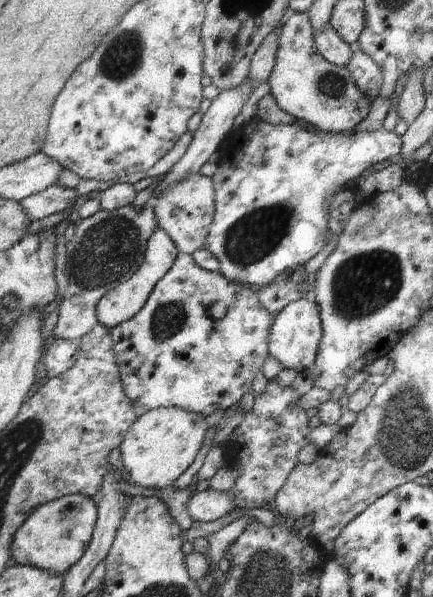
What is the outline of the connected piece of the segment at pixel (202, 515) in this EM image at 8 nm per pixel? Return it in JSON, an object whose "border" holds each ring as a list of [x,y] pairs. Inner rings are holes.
{"border":[[[211,487],[197,492],[187,502],[187,511],[193,522],[217,521],[236,509],[232,492],[222,492]]]}

